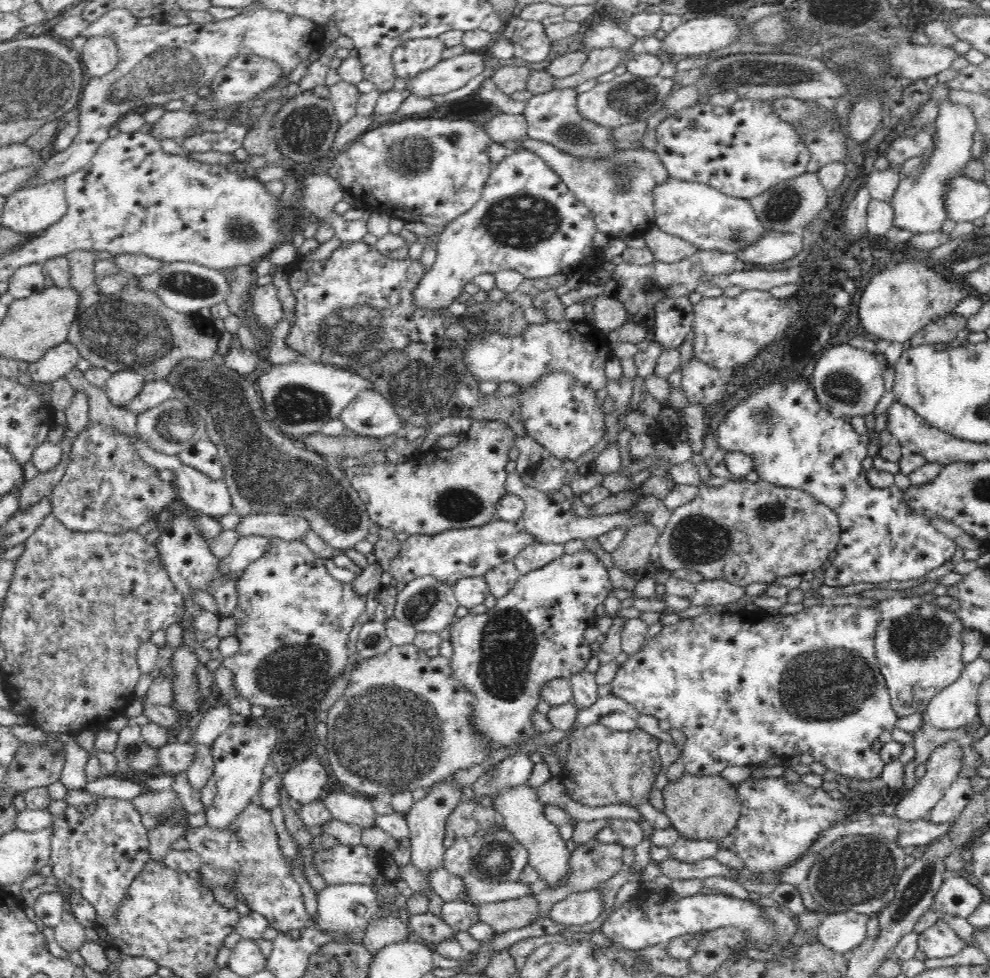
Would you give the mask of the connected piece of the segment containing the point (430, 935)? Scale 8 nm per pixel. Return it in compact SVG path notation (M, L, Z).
M430 911L424 914L413 914L406 920L413 934L419 934L425 942L433 942L437 945L442 940L456 935L456 932L449 924L446 924L444 919Z

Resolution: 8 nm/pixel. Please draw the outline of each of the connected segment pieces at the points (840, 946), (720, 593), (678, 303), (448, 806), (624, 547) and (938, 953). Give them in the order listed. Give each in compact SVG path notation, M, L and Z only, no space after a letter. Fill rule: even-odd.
M854 911L826 913L816 929L817 938L826 948L847 955L868 936L869 917Z
M702 580L695 584L695 592L689 598L694 606L710 607L736 602L744 596L745 587L736 586L727 580Z
M666 298L656 304L655 312L655 341L663 350L678 348L693 330L694 306L689 298Z
M452 776L444 781L438 782L434 787L428 788L428 794L423 800L414 803L414 806L406 814L406 820L410 827L410 843L412 851L411 864L419 868L423 875L428 878L428 872L436 870L436 868L443 867L445 851L444 847L444 826L448 816L460 802L464 799L462 797L462 788L454 784Z
M651 522L630 527L620 546L611 553L614 566L624 572L640 574L651 563L650 554L659 536L659 530Z
M938 919L928 930L919 934L918 950L921 958L956 956L968 945L944 919Z

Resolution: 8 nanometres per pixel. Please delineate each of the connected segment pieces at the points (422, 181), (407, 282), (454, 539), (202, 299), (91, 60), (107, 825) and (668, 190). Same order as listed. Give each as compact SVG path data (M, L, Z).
M404 119L378 125L364 132L346 150L342 150L342 154L338 154L329 175L363 208L388 214L391 219L446 227L480 200L492 172L488 152L492 143L484 127L469 120Z
M343 242L339 248L336 248L332 252L332 256L328 260L322 260L321 262L308 262L295 261L293 264L294 270L290 272L290 289L297 301L295 309L295 325L290 326L289 335L286 337L286 346L292 348L294 351L303 355L303 358L309 362L316 364L323 364L324 366L336 366L345 368L346 366L366 366L368 362L376 362L378 358L381 358L381 354L384 354L387 350L400 350L401 348L408 346L409 343L435 341L442 338L448 331L452 322L452 314L448 313L447 309L440 309L438 312L432 310L423 310L423 308L416 308L414 304L414 290L420 283L420 280L426 274L424 267L420 265L420 260L412 260L410 257L406 257L405 260L392 260L386 256L380 254L376 246L368 246L364 242Z
M493 520L482 526L444 530L438 534L415 534L401 542L401 553L391 562L389 572L399 583L408 584L415 578L432 575L453 586L461 578L484 577L488 570L502 562L513 562L520 550L536 544L534 535L526 534L520 522Z
M172 262L162 264L160 270L138 277L140 287L156 293L164 305L180 313L199 313L202 308L210 309L215 304L226 302L230 294L230 283L219 271L194 262Z
M110 36L88 37L79 57L93 77L103 77L119 67L118 47Z
M98 798L86 805L68 805L65 813L52 822L51 858L53 875L81 894L97 912L98 920L110 920L120 910L126 890L150 860L148 829L142 825L141 814L131 801Z
M668 177L666 182L653 188L655 206L655 226L667 234L678 236L701 250L720 250L737 254L746 262L742 250L760 240L768 231L756 216L752 205L744 198L728 196L697 182L686 182Z

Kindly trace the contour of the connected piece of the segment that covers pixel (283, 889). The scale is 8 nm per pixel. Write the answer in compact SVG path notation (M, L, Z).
M248 804L246 810L238 814L234 822L226 830L216 830L207 824L203 827L194 828L191 833L185 834L185 838L192 850L201 859L201 875L199 881L206 887L212 889L216 886L223 886L232 892L240 892L247 897L252 911L263 914L269 922L269 926L280 933L290 930L298 930L308 926L310 917L304 905L302 888L292 875L292 868L288 860L282 854L282 848L278 844L278 834L270 817L270 810L264 810L260 805Z

